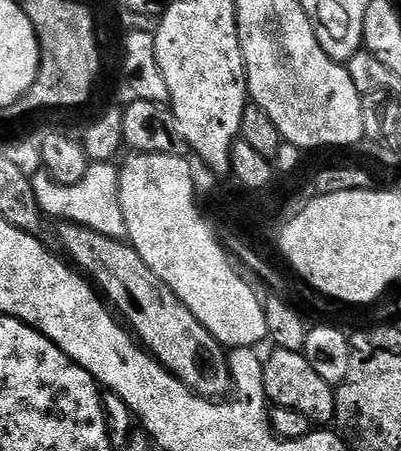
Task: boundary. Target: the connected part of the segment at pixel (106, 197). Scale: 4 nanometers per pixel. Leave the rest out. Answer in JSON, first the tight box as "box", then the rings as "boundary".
{"box":[30,162,125,240],"boundary":[[[91,162],[88,173],[84,173],[83,179],[76,181],[76,185],[60,185],[45,173],[35,174],[30,184],[36,201],[42,207],[43,216],[55,215],[55,220],[79,223],[96,233],[104,233],[104,237],[125,240],[124,209],[120,209],[119,168],[114,166],[113,162]]]}

